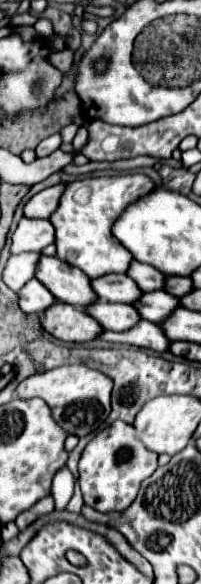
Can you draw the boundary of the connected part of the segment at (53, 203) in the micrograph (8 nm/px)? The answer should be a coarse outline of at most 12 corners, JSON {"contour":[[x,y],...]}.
{"contour":[[66,183],[36,193],[26,205],[26,217],[48,219],[58,207]]}

